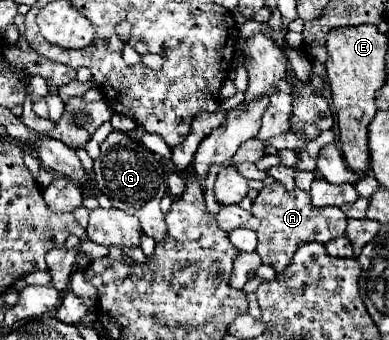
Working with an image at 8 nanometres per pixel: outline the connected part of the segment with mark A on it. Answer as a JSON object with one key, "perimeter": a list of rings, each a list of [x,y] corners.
{"perimeter":[[[279,183],[271,187],[263,187],[259,191],[259,197],[253,201],[253,207],[249,213],[261,221],[257,229],[255,253],[261,257],[263,265],[271,265],[277,273],[285,271],[285,267],[291,263],[293,253],[301,245],[311,243],[315,239],[325,245],[327,241],[345,235],[345,225],[347,225],[347,215],[341,209],[335,209],[335,207],[315,209],[311,205],[309,193],[297,187],[291,193],[283,193],[283,189],[279,189]]]}

